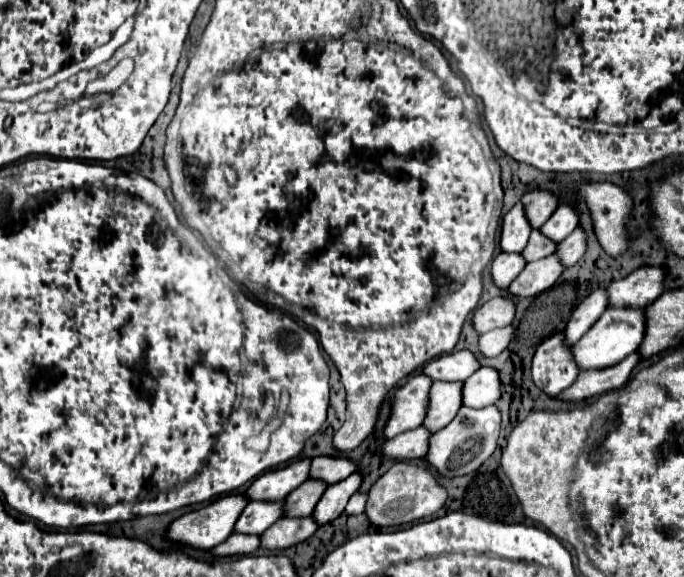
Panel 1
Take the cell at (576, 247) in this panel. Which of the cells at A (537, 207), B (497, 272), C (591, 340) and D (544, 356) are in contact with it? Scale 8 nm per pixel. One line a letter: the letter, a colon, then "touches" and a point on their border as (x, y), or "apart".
A: apart
B: apart
C: apart
D: apart

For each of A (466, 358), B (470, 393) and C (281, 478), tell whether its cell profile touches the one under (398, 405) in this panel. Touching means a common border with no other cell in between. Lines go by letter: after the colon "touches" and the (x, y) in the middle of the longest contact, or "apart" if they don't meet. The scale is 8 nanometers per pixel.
A: touches (427, 376)
B: apart
C: apart

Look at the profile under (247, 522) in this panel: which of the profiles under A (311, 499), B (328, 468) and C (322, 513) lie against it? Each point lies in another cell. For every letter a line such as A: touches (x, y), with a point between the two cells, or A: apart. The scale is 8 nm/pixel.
A: touches (282, 508)
B: apart
C: apart

